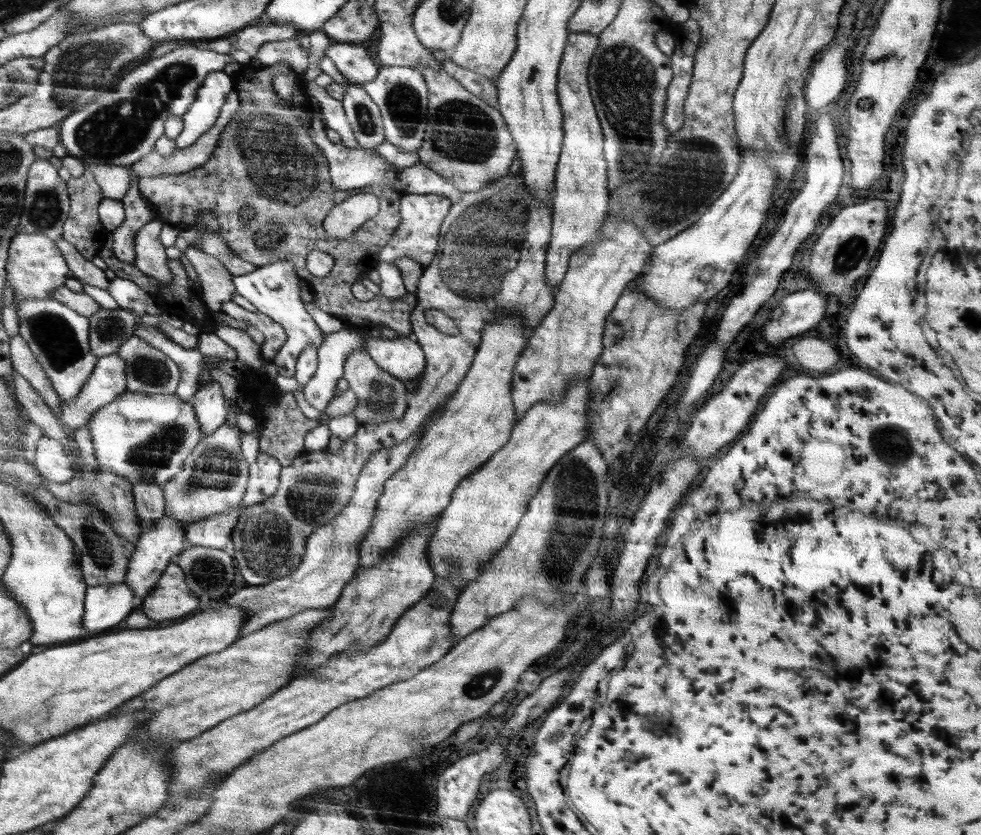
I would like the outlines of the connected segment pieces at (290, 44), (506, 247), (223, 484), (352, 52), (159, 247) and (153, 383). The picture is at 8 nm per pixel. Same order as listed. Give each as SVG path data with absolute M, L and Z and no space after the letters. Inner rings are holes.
M299 37L265 42L255 54L261 65L273 65L284 61L292 70L304 74L309 65L309 51L301 45Z
M314 116L314 120L311 120L310 125L310 138L312 142L322 150L322 153L327 158L329 164L329 176L332 184L332 188L336 190L361 190L363 186L371 185L372 183L386 183L388 188L397 190L402 195L404 194L440 194L450 201L453 201L453 206L450 212L446 215L446 218L443 220L439 230L439 245L435 254L435 257L432 259L432 262L423 270L422 276L420 276L419 283L417 286L417 303L414 310L415 315L411 319L411 333L416 341L422 346L422 350L425 354L425 369L422 374L420 374L420 382L413 397L410 399L408 406L406 407L406 412L399 419L389 420L390 422L384 422L384 424L361 424L358 427L358 430L350 437L347 441L343 441L340 450L336 452L330 452L329 450L324 451L305 451L296 457L288 466L282 468L279 476L279 485L277 491L270 497L267 498L264 502L258 504L253 504L242 509L242 513L239 516L239 522L232 529L231 540L234 544L234 555L233 560L235 561L236 566L240 569L244 580L248 585L260 586L268 584L274 580L278 580L284 576L288 576L292 571L296 570L296 567L301 563L303 554L305 553L305 546L307 538L317 529L319 526L324 526L329 522L332 522L333 518L336 518L344 507L348 504L350 497L354 494L354 489L356 486L356 479L359 477L360 472L365 467L365 464L368 462L368 459L378 452L382 448L392 448L400 444L403 440L406 440L408 437L412 436L415 433L415 430L424 423L425 418L429 418L431 413L434 412L453 392L458 388L460 382L464 378L464 375L470 370L472 361L474 360L477 348L480 346L482 340L482 333L485 329L485 326L488 326L491 322L501 318L502 316L507 316L511 314L512 316L519 316L523 320L523 328L525 328L526 337L532 333L532 331L540 324L540 321L545 317L545 314L554 306L554 297L557 288L551 288L548 284L545 283L546 279L546 253L547 253L547 244L551 241L551 228L552 228L552 206L554 202L552 199L546 199L546 201L540 201L540 199L534 199L532 194L527 192L525 189L522 172L517 174L508 174L498 179L496 182L491 182L487 184L484 188L477 190L476 192L468 193L464 191L457 190L454 188L453 184L447 178L441 177L432 170L429 170L424 164L416 163L406 169L398 168L396 165L390 165L386 158L380 157L378 153L374 153L374 150L362 149L360 146L355 148L346 147L344 144L333 144L327 138L326 126L320 124L320 116ZM428 309L436 309L437 311L445 312L448 316L451 316L455 320L455 324L458 325L459 333L456 335L438 335L434 331L431 331L429 324L424 320L424 314Z
M232 422L230 424L225 423L212 434L198 441L198 444L184 461L182 470L174 478L162 484L166 517L175 518L185 525L202 520L207 516L226 512L242 502L249 479L249 464L244 460L241 449L242 433L243 431L233 425Z
M332 42L324 54L331 58L337 69L354 84L363 85L372 82L380 69L376 60L361 44Z
M161 218L153 219L140 229L135 240L135 265L160 283L172 281L172 274L166 263L165 246L159 239L161 228L165 224Z
M138 335L131 336L125 340L118 349L119 357L124 361L127 370L127 390L150 395L174 395L177 384L181 379L177 364L160 352L158 347L140 338Z

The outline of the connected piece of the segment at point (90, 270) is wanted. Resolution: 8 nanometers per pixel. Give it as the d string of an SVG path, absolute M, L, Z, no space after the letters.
M63 237L56 240L56 245L63 253L63 257L67 259L67 265L74 272L75 279L81 281L88 290L96 287L106 291L109 279L105 275L103 267L96 266L92 260L83 257L76 250L76 247Z

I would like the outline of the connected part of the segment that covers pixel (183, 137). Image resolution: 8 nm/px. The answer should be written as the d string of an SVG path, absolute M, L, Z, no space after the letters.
M224 70L210 73L197 90L195 101L181 116L182 133L174 140L178 149L188 148L216 122L227 94L233 90L234 78Z

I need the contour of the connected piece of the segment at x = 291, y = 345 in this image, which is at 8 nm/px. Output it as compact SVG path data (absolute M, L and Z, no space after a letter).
M288 259L257 267L256 270L244 275L232 276L232 284L240 296L244 296L256 308L273 318L284 327L287 341L273 359L276 363L278 374L284 378L295 376L295 364L299 354L306 346L318 348L324 340L325 334L320 330L316 321L304 309L301 299L300 278L294 272L294 265Z

